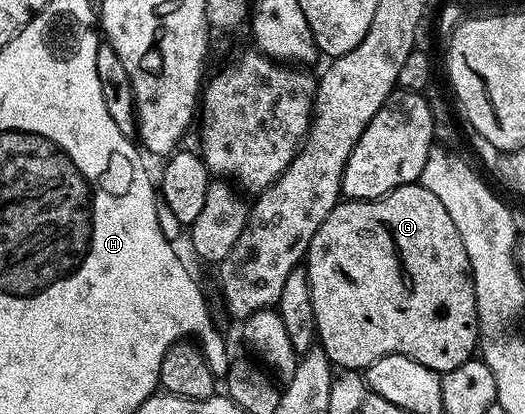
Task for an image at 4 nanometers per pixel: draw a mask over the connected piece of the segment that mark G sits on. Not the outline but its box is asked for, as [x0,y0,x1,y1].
[305,184,480,376]

